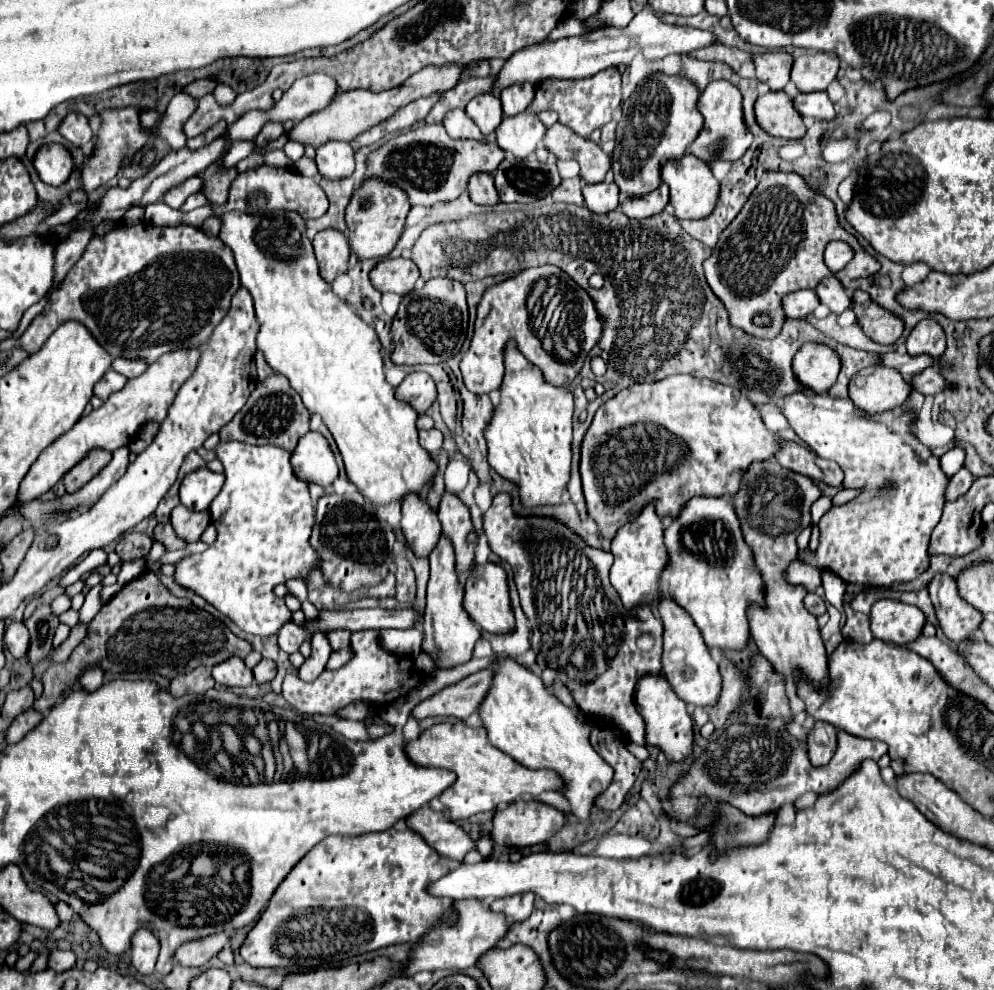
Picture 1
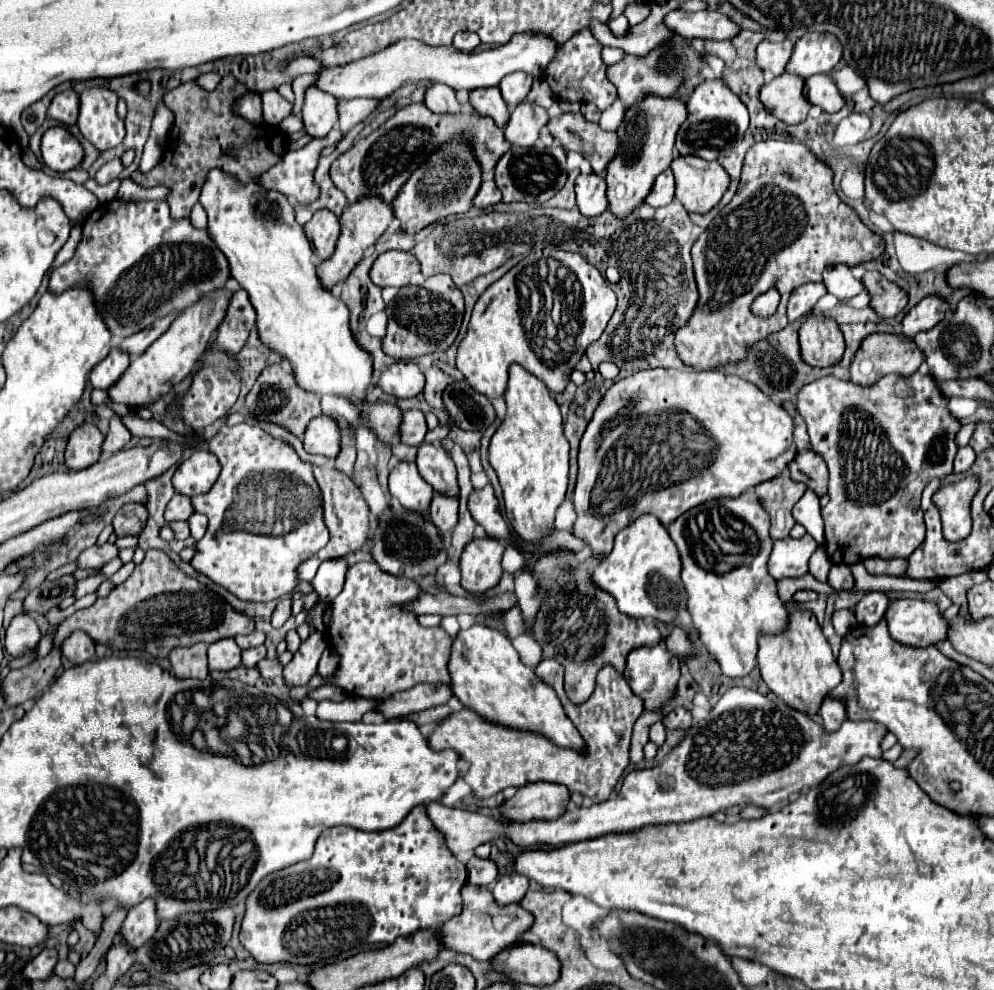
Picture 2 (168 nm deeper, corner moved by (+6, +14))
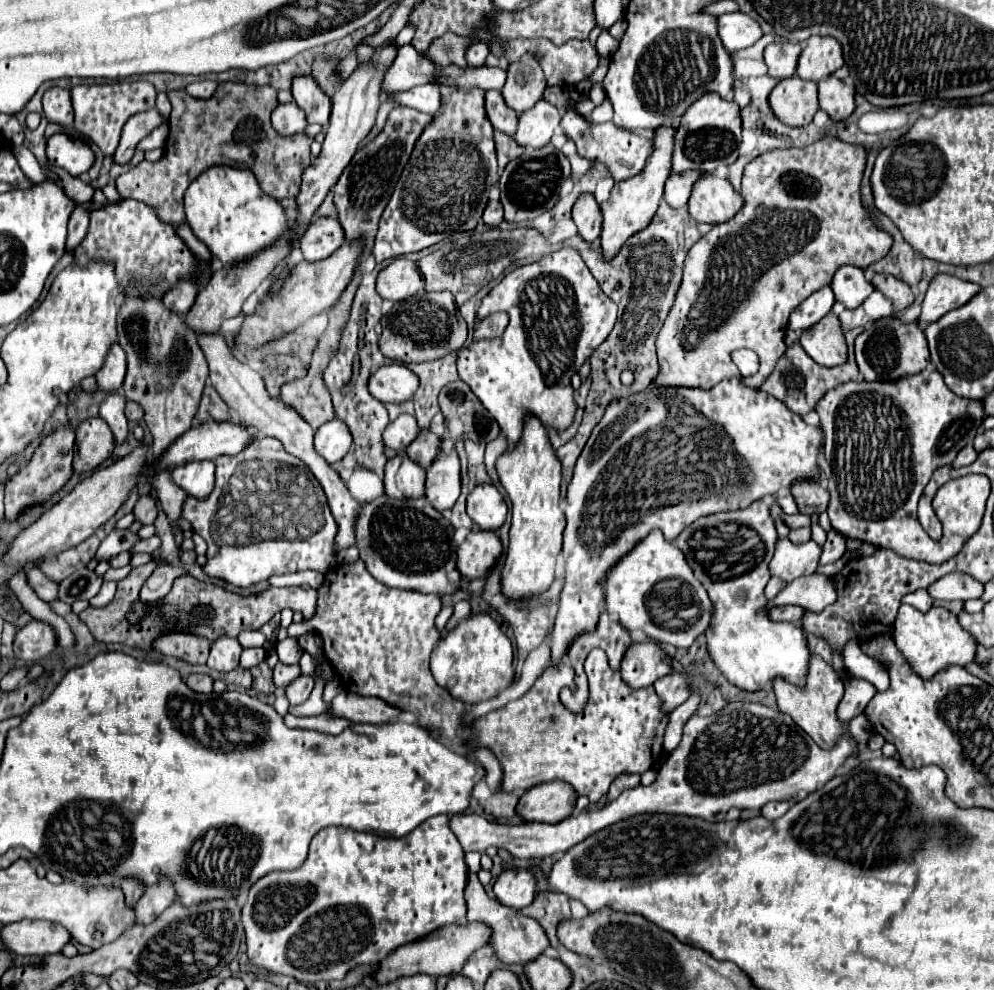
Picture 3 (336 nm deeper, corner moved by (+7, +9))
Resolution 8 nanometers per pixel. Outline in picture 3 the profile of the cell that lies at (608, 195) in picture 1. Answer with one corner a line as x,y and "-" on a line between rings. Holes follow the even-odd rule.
581,193
573,205
573,221
585,241
595,241
601,233
601,207
591,193

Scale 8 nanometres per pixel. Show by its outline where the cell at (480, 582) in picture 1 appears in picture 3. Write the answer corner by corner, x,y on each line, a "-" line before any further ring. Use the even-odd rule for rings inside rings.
495,531
469,533
465,543
459,547
457,569
465,581
487,579
501,553
503,545

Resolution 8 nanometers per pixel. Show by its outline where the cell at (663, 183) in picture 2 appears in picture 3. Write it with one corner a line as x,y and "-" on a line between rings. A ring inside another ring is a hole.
685,171
681,175
669,175
669,179
665,181
665,193
663,193
663,201
669,203
669,207
679,209
687,205
689,193
693,183
697,181
699,171

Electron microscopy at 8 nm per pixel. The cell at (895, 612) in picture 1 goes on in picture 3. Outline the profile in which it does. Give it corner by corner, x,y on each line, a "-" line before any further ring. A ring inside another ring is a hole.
901,605
895,619
895,643
897,649
905,655
907,663
923,679
933,677
947,665
967,665
975,659
975,639
957,623
957,617
945,607
931,607
927,613
917,611
915,607

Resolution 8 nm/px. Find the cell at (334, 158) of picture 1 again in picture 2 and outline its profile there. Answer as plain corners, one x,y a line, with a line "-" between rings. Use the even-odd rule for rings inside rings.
310,86
306,88
306,94
304,94
304,106
302,106
302,120
304,120
304,128
308,134
312,134
314,138
322,138
326,136
334,122
338,120
338,100
316,88
316,86

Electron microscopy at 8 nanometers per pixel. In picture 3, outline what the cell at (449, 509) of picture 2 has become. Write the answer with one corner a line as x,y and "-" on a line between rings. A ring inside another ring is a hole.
457,453
449,457
439,455
437,461
427,469
425,497
437,511
453,509
459,497
459,459

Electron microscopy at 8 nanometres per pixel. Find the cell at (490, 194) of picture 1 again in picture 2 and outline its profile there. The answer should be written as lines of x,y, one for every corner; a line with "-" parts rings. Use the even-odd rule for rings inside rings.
484,180
484,182
482,182
482,190
478,190
478,194
476,194
476,198
474,198
474,206
478,206
478,208
488,208
488,206
494,206
494,204
498,204
498,202
502,202
502,194
500,194
500,190
496,188
494,180

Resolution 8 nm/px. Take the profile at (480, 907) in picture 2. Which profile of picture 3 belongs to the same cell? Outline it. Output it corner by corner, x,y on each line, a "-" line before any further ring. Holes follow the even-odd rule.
469,873
467,877
467,887
465,887
465,901
467,901
467,921
481,921
491,929
491,939
489,945
493,947
495,957
509,965
509,963
521,963
525,965
527,961
533,961
535,957
541,955
541,951
549,945
549,939
543,931
543,927
531,919
521,915
517,909
509,909
505,905
501,905
497,899
487,897
483,885
477,879
477,873

